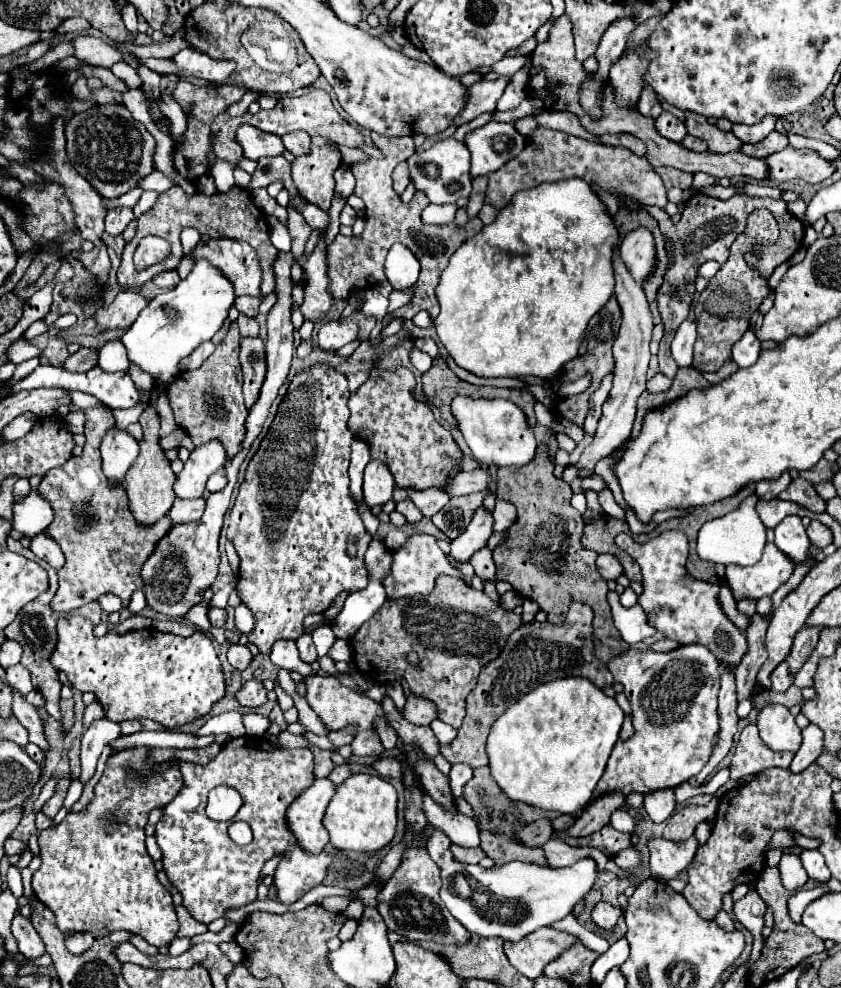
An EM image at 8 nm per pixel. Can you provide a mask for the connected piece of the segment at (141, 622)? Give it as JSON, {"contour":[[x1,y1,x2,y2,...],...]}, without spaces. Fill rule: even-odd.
{"contour":[[133,615,130,618,123,621,116,628,117,634,124,634,131,630,142,630,148,629,148,627,152,626,152,619,141,616,141,615]]}

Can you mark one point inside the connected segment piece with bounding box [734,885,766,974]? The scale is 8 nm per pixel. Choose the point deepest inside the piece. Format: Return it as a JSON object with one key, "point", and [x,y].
{"point":[750,909]}

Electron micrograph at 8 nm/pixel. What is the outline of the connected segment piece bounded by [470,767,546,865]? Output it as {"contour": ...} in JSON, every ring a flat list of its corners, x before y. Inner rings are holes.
{"contour":[[478,767,474,769,474,777,470,781,470,787,474,789,474,793,480,797,480,803,470,803,472,811,476,807,476,821,480,827,480,847,486,851,488,857,492,857,496,861,496,865,506,865,510,861,526,861,526,863,538,863,538,865,546,865,546,857,542,847,528,847,522,841,516,839,518,831,522,831,528,823,524,819,520,819,518,815,518,803,512,801,494,781,494,777,490,775,490,767]]}

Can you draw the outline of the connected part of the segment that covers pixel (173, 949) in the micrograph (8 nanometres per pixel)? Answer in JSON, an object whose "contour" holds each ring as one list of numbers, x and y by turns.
{"contour":[[180,937,180,939,174,941,174,945,170,945,170,955,182,955,188,949,192,949,192,939,190,937]]}

